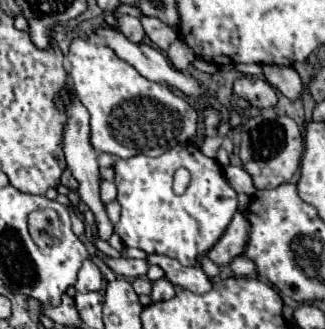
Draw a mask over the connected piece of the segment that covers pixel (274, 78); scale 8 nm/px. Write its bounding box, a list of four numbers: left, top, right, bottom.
[263,64,303,100]

